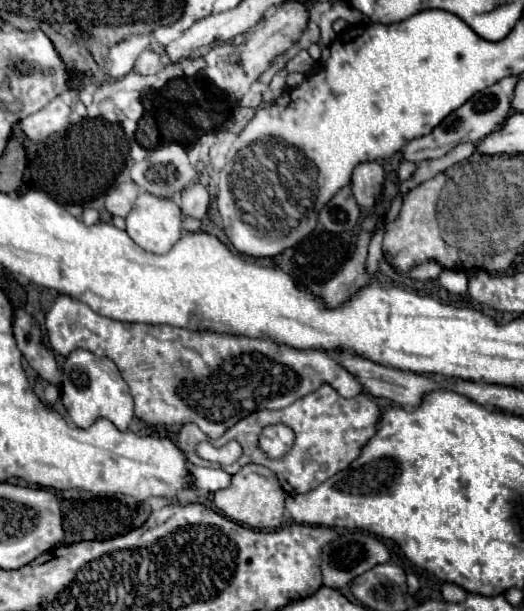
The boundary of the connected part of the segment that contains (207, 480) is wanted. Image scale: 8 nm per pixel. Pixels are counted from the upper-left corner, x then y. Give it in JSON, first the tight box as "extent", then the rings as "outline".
{"extent":[189,464,231,492],"outline":[[[189,464],[191,474],[195,476],[195,490],[205,490],[205,492],[217,492],[223,490],[231,484],[231,474],[219,468],[197,468]]]}

